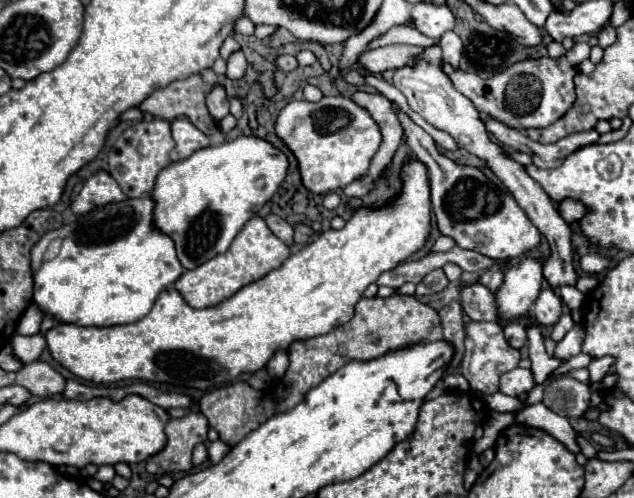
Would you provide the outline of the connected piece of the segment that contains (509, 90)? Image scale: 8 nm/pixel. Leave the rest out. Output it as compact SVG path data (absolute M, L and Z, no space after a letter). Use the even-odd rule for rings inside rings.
M576 43L558 61L554 61L550 57L526 59L526 61L520 61L520 63L504 69L504 73L498 73L492 79L482 79L470 71L456 69L448 61L442 61L442 71L452 81L452 85L474 103L474 107L480 113L490 115L514 129L530 129L530 127L548 127L550 123L560 119L570 109L572 101L576 99L574 85L572 85L572 79L576 75L574 67L588 57L590 57L590 45ZM538 81L542 87L540 95L538 95Z

